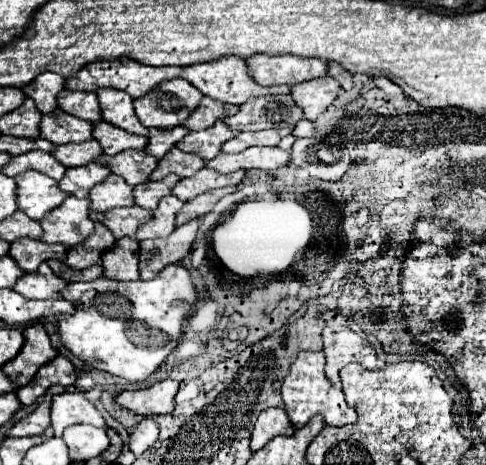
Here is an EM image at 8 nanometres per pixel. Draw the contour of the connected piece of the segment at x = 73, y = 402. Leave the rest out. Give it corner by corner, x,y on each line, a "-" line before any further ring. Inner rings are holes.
80,392
56,394
52,400
54,436
62,436
62,430
72,424
92,424
98,428
106,428
104,418
94,408
94,404
84,398
84,394

